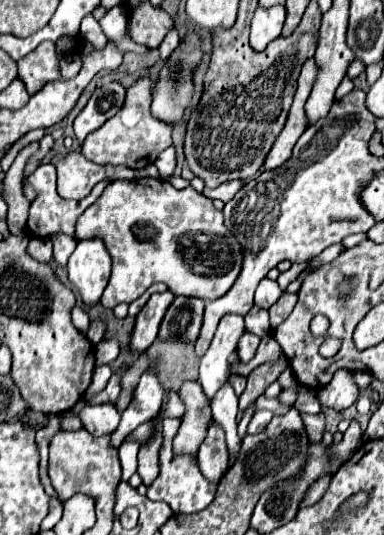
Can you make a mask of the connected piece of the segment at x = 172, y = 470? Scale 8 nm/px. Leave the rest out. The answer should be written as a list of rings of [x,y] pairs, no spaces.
[[[163,419],[163,447],[161,447],[161,473],[147,489],[147,497],[153,501],[164,501],[174,514],[192,514],[205,509],[215,497],[217,485],[207,481],[193,455],[177,455],[173,453],[173,439],[179,431],[179,419]]]

